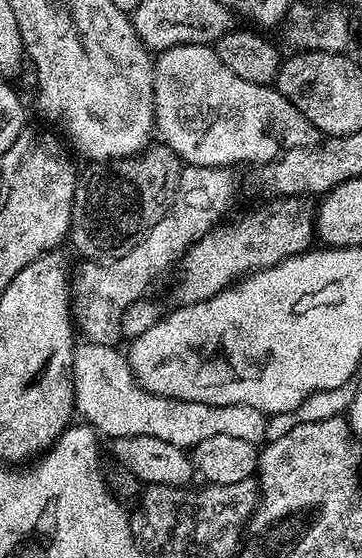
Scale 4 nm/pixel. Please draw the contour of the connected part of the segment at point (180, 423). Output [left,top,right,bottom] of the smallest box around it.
[71,340,268,448]

